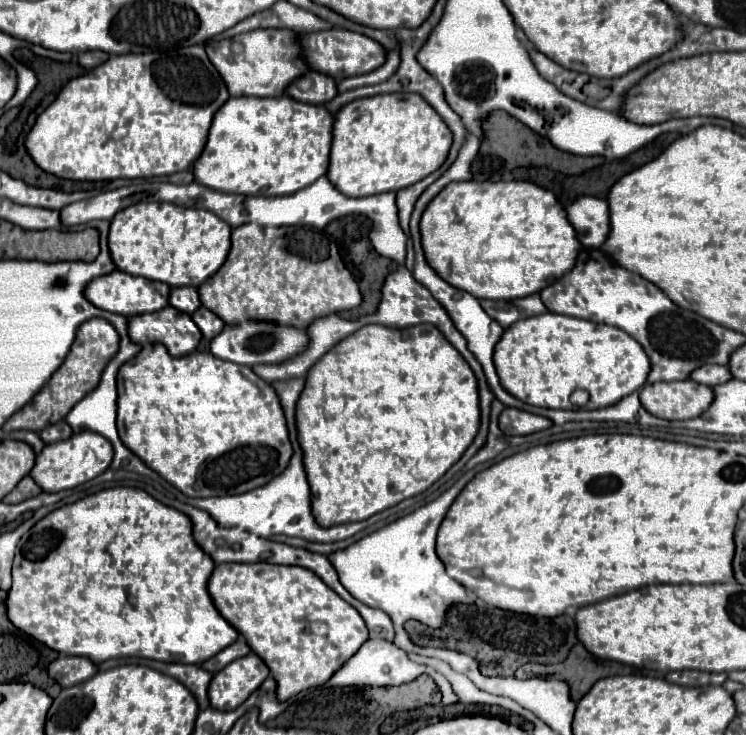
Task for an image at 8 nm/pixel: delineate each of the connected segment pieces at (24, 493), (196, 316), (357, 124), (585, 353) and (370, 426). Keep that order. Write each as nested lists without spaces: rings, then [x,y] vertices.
[[[24,476],[22,482],[20,482],[10,494],[6,494],[6,496],[2,498],[2,502],[6,502],[6,504],[18,504],[18,502],[28,500],[28,498],[32,498],[32,496],[38,496],[40,492],[42,492],[42,488],[40,488],[30,476]]]
[[[204,306],[192,314],[192,320],[196,322],[196,326],[200,328],[200,332],[206,340],[212,340],[224,328],[224,320],[220,320],[212,310],[208,310]]]
[[[380,94],[358,98],[336,114],[336,138],[332,140],[332,162],[328,180],[346,196],[372,196],[408,188],[438,170],[450,152],[452,132],[440,114],[420,94]]]
[[[554,312],[532,316],[526,318],[526,322],[516,322],[516,326],[510,326],[496,344],[494,364],[504,390],[508,390],[512,396],[532,406],[562,408],[562,410],[572,410],[568,398],[576,388],[582,388],[590,394],[590,402],[586,408],[612,406],[622,398],[630,396],[632,392],[640,390],[650,374],[650,360],[644,348],[624,330],[608,324],[594,324],[582,318],[558,316]]]
[[[368,324],[354,332],[352,336],[344,338],[336,350],[330,350],[324,354],[324,358],[314,366],[314,370],[308,372],[306,386],[300,394],[298,406],[296,406],[296,426],[298,426],[298,440],[304,450],[304,468],[312,492],[312,514],[320,526],[336,526],[336,524],[348,524],[356,520],[366,520],[386,508],[396,506],[398,502],[412,498],[424,490],[428,490],[436,480],[440,480],[450,466],[454,466],[466,448],[472,444],[472,440],[478,434],[480,428],[480,394],[478,394],[478,382],[464,358],[460,358],[458,350],[436,330],[432,324],[416,324],[408,328],[388,328],[388,326],[376,326]]]

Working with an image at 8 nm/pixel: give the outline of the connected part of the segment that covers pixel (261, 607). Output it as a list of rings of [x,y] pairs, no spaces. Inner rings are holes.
[[[218,564],[208,580],[210,596],[218,612],[244,634],[252,650],[268,662],[272,676],[278,682],[278,698],[288,700],[290,696],[308,688],[328,682],[346,660],[350,660],[360,646],[368,640],[366,622],[358,610],[348,606],[334,590],[330,590],[312,570],[300,566],[282,564]]]

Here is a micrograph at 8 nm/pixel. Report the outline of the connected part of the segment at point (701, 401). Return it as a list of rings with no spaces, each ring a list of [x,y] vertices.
[[[694,380],[656,382],[640,390],[640,402],[658,418],[690,420],[698,418],[714,402],[714,390]]]

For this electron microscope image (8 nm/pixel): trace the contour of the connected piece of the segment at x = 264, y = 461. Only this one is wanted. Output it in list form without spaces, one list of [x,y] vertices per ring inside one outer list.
[[[146,344],[142,346],[140,354],[136,354],[136,358],[132,358],[130,362],[126,362],[120,370],[118,370],[118,434],[122,438],[122,442],[136,454],[140,456],[152,470],[156,470],[164,480],[168,480],[170,484],[174,484],[182,494],[190,496],[190,498],[208,498],[208,496],[228,496],[228,494],[244,494],[250,492],[254,488],[260,488],[264,484],[268,484],[272,478],[280,476],[294,450],[292,450],[292,442],[288,436],[288,426],[286,426],[286,418],[284,418],[284,410],[280,404],[280,398],[276,394],[276,390],[264,382],[262,378],[258,378],[252,368],[248,366],[236,366],[232,362],[224,362],[220,358],[216,358],[210,352],[192,352],[180,358],[172,358],[168,354],[168,350],[162,344]]]

